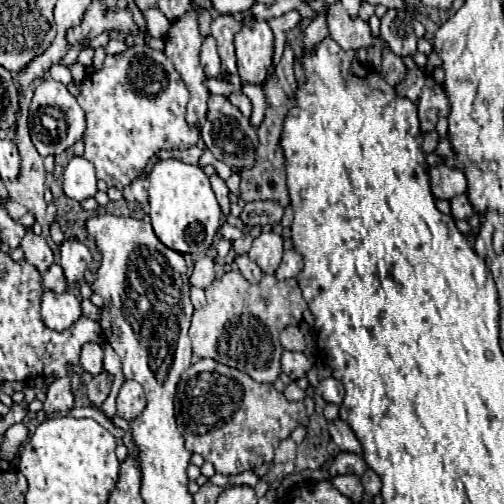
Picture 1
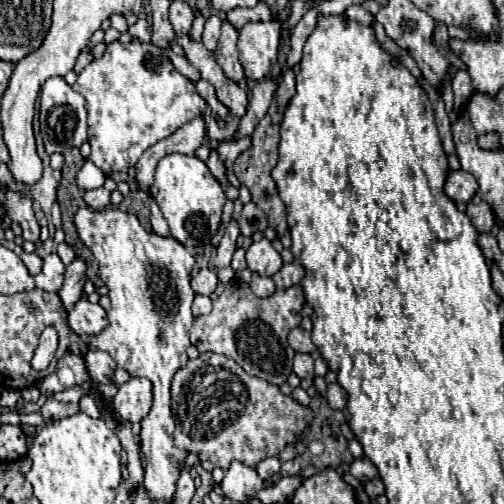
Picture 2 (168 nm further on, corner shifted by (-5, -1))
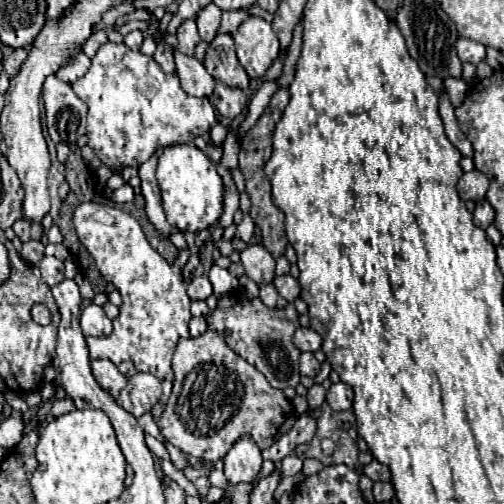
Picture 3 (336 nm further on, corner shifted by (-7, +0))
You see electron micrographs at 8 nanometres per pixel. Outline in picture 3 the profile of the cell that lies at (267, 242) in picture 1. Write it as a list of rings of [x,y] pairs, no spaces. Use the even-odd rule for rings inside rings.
[[[251,245],[241,251],[241,263],[245,267],[245,275],[253,279],[257,285],[271,283],[275,271],[275,259],[271,253],[261,245]]]

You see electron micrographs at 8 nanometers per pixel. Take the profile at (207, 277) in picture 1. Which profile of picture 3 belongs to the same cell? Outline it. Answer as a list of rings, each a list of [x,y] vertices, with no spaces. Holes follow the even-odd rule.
[[[207,275],[193,277],[191,283],[187,285],[187,295],[189,295],[191,301],[205,301],[207,297],[211,297],[213,289],[211,289],[211,283],[209,283]]]

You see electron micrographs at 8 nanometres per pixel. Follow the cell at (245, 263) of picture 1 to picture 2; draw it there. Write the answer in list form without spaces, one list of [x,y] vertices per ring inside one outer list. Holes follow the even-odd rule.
[[[253,272],[249,286],[251,286],[251,290],[253,290],[257,296],[261,296],[261,298],[271,296],[271,294],[275,292],[275,284],[273,284],[273,280],[271,280],[269,276],[257,276],[257,272]]]

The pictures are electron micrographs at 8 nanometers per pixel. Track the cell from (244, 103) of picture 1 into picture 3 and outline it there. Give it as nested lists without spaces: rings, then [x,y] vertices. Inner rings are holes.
[[[217,81],[215,91],[211,95],[211,103],[217,107],[217,111],[223,117],[235,119],[235,117],[239,117],[245,111],[247,95],[243,91],[239,91],[237,87],[227,87],[227,85]]]

